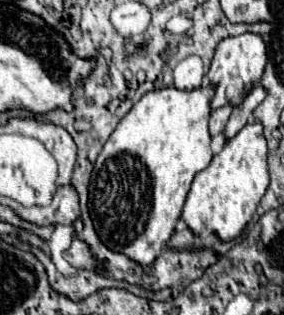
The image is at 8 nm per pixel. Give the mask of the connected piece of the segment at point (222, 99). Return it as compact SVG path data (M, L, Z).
M243 33L239 37L227 37L217 45L211 69L207 73L209 83L215 87L215 97L211 99L211 111L223 107L223 105L239 105L255 87L255 83L261 81L263 69L267 63L265 55L265 43L255 33Z

